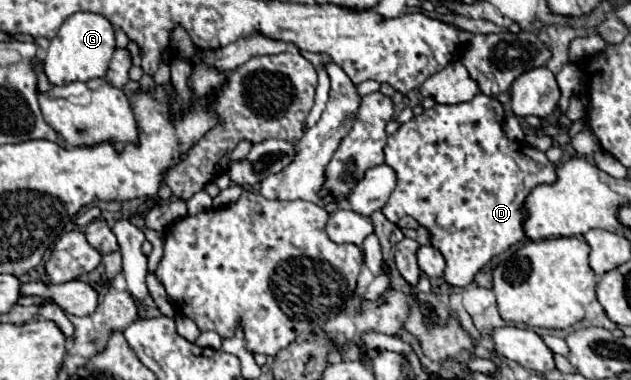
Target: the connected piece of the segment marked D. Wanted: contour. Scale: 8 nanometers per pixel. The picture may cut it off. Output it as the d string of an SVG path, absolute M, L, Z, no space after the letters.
M478 93L472 101L458 105L434 105L422 115L414 115L388 137L384 147L386 163L396 171L398 185L382 213L392 223L398 223L398 219L410 215L430 231L432 245L446 259L444 279L454 287L470 285L474 275L494 255L500 255L510 245L526 237L522 225L528 217L524 209L528 193L536 185L556 181L556 165L552 165L542 151L530 147L528 143L510 141L502 131L502 121L504 109L500 101Z

